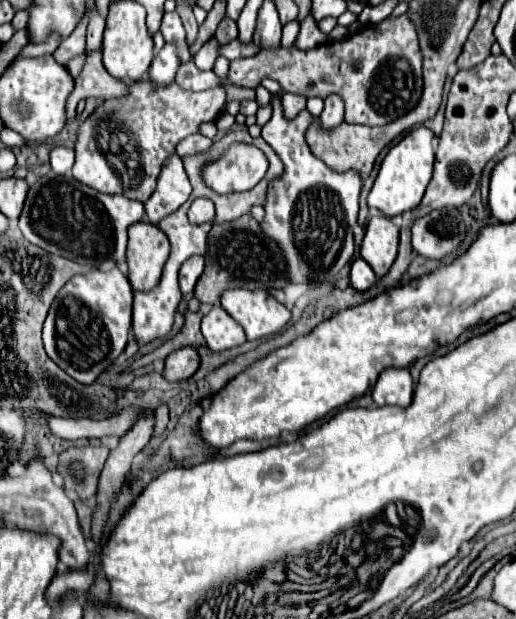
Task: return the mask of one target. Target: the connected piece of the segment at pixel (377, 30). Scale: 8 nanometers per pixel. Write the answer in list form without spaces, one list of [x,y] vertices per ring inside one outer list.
[[[408,16],[384,20],[368,26],[344,42],[320,44],[312,50],[298,48],[268,48],[252,58],[230,62],[230,82],[236,86],[256,88],[264,78],[276,80],[284,92],[298,96],[338,94],[346,102],[346,122],[364,126],[386,126],[404,116],[408,108],[416,108],[422,98],[422,54],[418,34]]]

